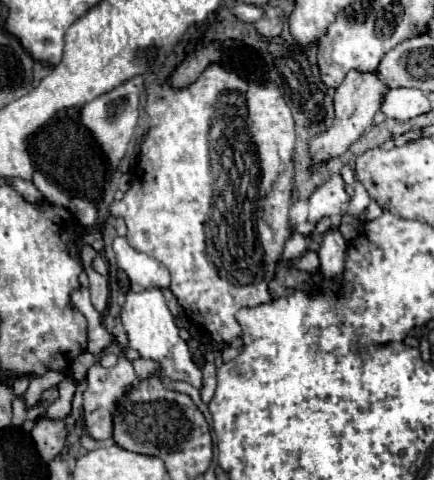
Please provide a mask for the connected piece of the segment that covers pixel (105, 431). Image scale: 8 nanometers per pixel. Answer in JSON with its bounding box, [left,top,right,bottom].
[82,332,138,442]

